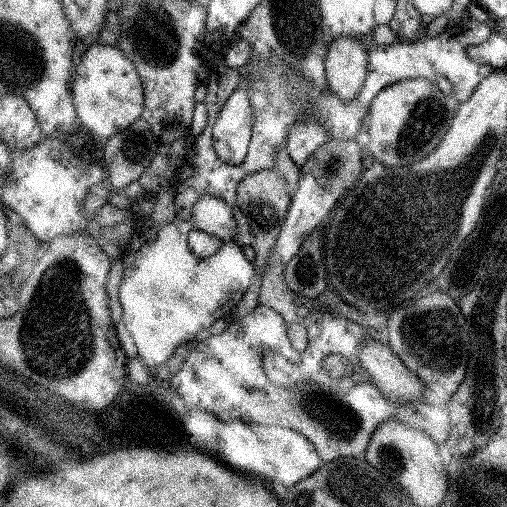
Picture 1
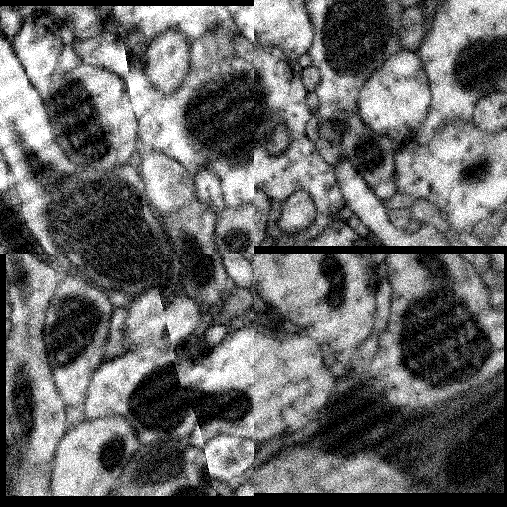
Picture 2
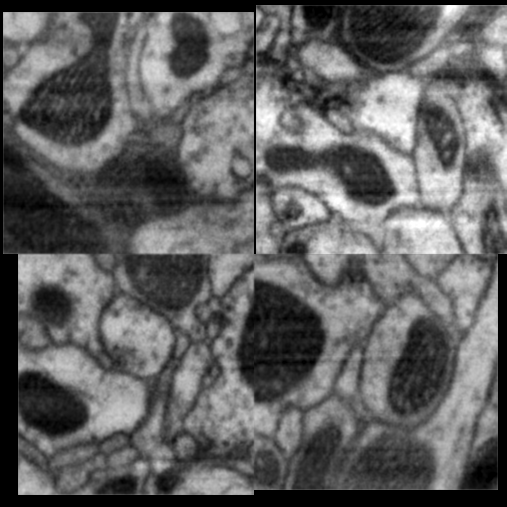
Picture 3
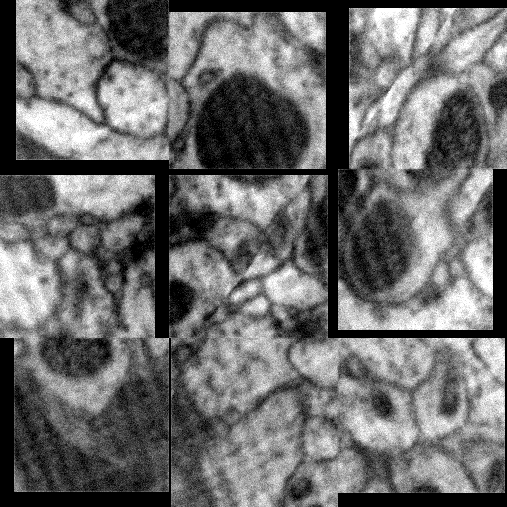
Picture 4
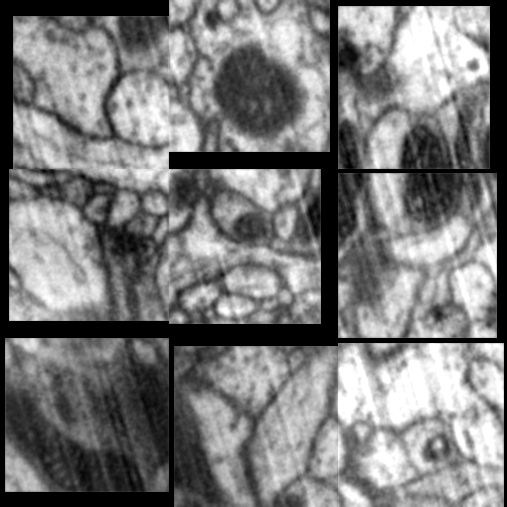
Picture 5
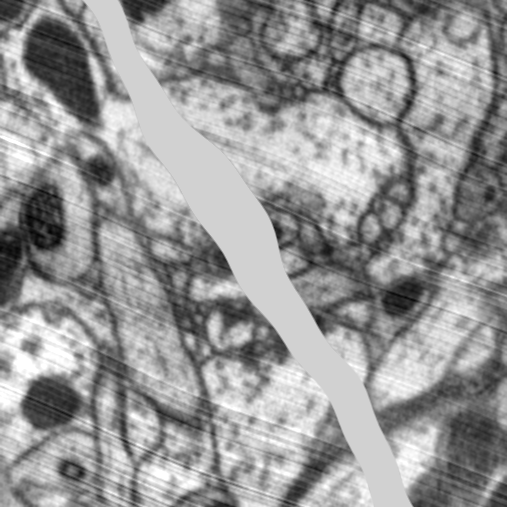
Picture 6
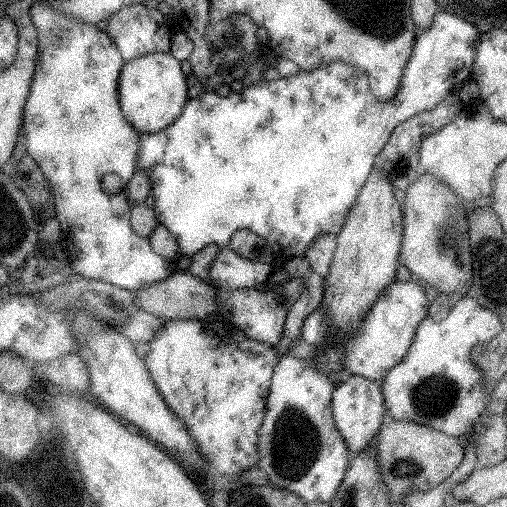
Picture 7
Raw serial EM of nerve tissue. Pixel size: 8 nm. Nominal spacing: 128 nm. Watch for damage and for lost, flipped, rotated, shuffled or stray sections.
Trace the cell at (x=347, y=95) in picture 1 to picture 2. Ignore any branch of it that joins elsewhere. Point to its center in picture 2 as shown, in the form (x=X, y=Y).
(x=168, y=59)

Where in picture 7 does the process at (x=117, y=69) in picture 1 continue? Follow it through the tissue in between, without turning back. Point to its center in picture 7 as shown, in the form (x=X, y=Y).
(x=153, y=90)

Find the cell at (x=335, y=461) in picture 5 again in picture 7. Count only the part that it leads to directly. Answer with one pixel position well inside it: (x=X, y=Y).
(x=360, y=408)

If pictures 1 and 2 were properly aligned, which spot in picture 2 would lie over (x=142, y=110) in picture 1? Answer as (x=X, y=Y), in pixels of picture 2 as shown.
(x=365, y=115)

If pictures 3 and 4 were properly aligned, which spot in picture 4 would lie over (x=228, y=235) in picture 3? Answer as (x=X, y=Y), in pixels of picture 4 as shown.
(x=235, y=465)

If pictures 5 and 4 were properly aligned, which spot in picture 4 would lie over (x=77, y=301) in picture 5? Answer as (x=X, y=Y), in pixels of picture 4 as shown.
(x=45, y=337)

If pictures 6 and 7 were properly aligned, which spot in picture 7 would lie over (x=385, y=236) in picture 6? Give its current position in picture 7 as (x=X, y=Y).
(x=138, y=245)

